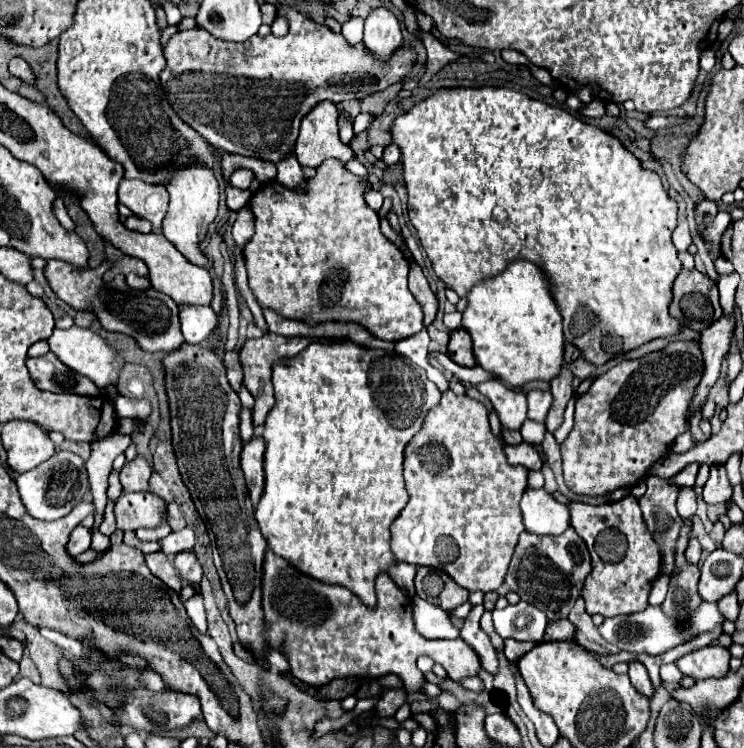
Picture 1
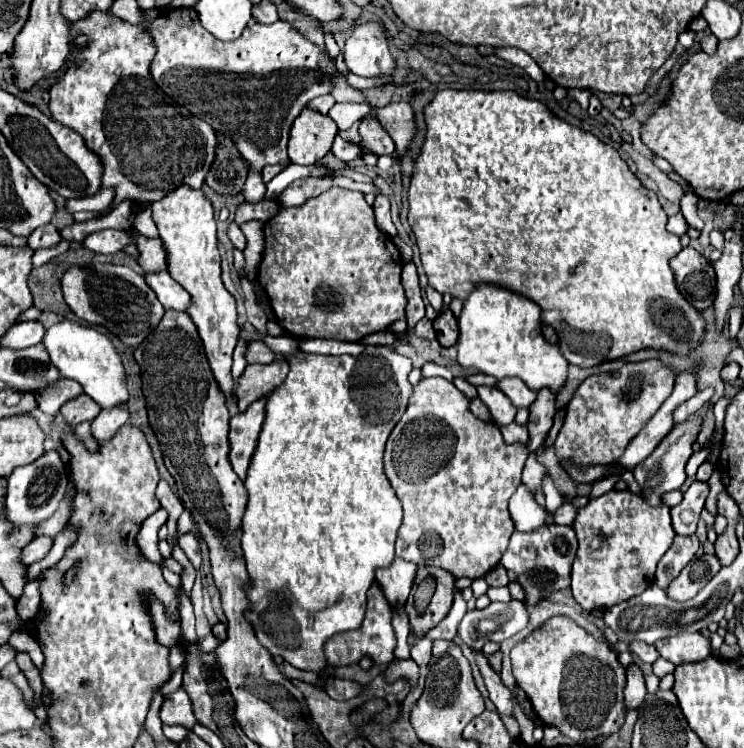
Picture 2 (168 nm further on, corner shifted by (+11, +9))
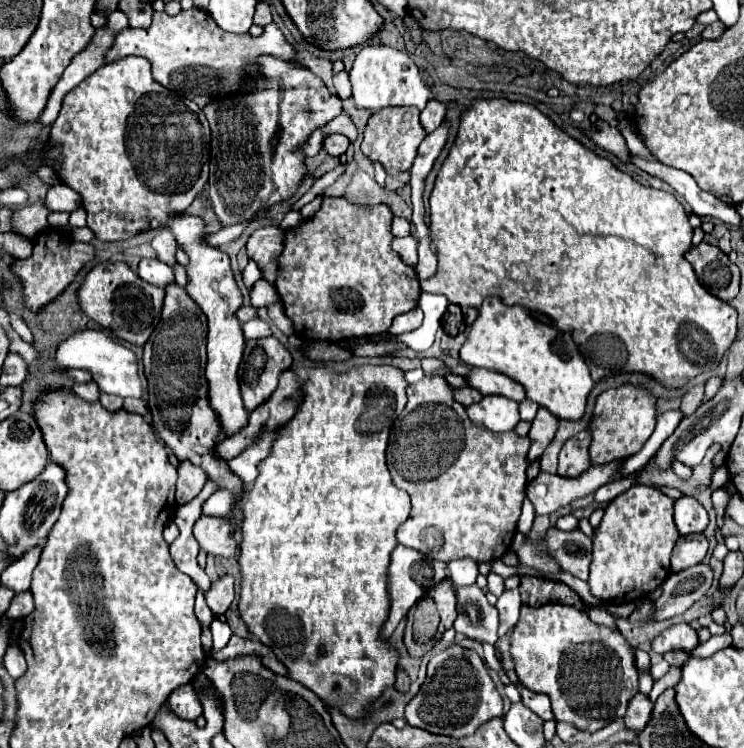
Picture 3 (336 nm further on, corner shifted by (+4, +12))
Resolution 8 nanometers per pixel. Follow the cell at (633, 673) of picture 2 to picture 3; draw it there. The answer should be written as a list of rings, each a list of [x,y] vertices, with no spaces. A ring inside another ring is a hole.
[[[641,692],[631,700],[631,704],[627,706],[627,714],[625,714],[625,726],[629,730],[635,730],[635,732],[641,732],[649,718],[651,718],[651,710],[653,710],[653,704],[649,702],[647,696],[643,696]]]

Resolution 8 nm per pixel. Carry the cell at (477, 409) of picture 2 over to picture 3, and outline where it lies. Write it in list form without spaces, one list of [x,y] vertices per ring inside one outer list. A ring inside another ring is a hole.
[[[455,388],[453,390],[453,396],[455,396],[455,400],[459,402],[459,404],[463,404],[463,406],[469,406],[469,404],[475,404],[475,402],[479,402],[483,396],[477,392],[477,390],[473,390],[473,388]]]

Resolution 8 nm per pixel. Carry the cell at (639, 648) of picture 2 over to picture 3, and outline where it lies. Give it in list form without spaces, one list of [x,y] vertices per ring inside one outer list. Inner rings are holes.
[[[669,651],[663,654],[663,658],[670,666],[681,667],[689,659],[689,652],[685,651]]]

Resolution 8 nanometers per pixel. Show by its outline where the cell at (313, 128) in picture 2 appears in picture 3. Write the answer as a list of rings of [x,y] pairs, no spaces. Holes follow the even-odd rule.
[[[333,134],[333,136],[327,136],[325,138],[325,144],[323,144],[323,150],[329,154],[329,156],[343,156],[349,148],[349,140],[341,134]]]

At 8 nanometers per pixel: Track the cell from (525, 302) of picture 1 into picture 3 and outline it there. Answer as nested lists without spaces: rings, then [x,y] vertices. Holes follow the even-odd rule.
[[[495,296],[483,300],[479,318],[461,348],[461,360],[467,366],[493,368],[519,382],[527,398],[547,408],[559,420],[581,420],[587,396],[595,388],[589,366],[569,332],[559,332],[531,318],[528,310],[521,306],[505,306]]]

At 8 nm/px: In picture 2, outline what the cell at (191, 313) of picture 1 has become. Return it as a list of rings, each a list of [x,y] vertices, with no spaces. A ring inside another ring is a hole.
[[[162,271],[162,273],[154,273],[154,275],[146,275],[146,283],[152,287],[152,291],[158,295],[160,303],[164,305],[164,309],[172,309],[172,311],[182,311],[186,313],[188,307],[192,305],[190,295],[184,287],[180,287],[170,273]]]

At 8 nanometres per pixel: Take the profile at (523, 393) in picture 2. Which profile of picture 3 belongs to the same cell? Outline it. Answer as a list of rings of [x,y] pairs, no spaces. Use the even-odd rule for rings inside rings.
[[[471,368],[463,378],[471,388],[479,390],[483,396],[495,394],[495,396],[507,396],[515,402],[525,400],[525,390],[521,384],[489,368]]]

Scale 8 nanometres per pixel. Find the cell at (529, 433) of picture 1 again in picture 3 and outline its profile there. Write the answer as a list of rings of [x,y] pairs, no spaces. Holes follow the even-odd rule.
[[[523,400],[523,402],[519,402],[519,412],[521,412],[521,420],[533,420],[535,418],[535,414],[537,414],[537,410],[539,410],[539,404],[535,404],[533,400]]]

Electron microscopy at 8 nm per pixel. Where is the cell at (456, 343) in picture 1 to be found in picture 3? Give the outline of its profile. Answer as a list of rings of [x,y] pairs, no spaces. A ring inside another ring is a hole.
[[[449,304],[447,312],[441,318],[441,326],[443,326],[445,334],[451,334],[451,336],[463,332],[465,330],[465,318],[463,318],[461,308],[455,306],[455,304]]]

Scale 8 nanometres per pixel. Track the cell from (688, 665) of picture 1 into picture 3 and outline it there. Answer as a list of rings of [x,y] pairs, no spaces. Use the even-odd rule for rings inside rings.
[[[687,622],[669,626],[651,642],[651,648],[657,654],[665,654],[669,650],[687,650],[689,652],[695,646],[697,646],[697,632]]]

